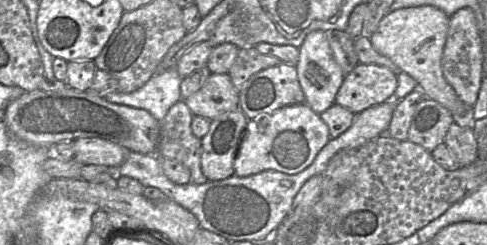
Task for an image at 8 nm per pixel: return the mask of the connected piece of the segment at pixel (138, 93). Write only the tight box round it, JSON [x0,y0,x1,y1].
[104,68,182,122]

